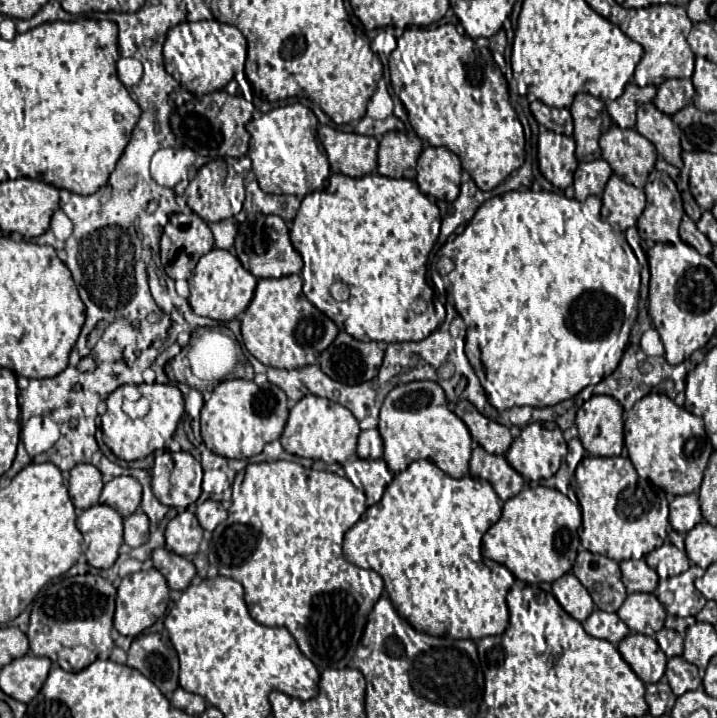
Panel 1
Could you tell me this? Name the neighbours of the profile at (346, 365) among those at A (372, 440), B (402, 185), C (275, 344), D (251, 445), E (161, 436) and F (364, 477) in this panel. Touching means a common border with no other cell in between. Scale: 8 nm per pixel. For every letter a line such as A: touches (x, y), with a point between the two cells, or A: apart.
A: apart
B: touches (358, 338)
C: touches (327, 346)
D: apart
E: apart
F: apart

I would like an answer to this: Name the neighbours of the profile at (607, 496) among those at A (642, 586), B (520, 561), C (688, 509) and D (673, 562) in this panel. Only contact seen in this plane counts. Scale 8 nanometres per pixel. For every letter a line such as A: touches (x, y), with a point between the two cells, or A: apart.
A: touches (632, 558)
B: touches (581, 522)
C: touches (668, 514)
D: touches (655, 548)

